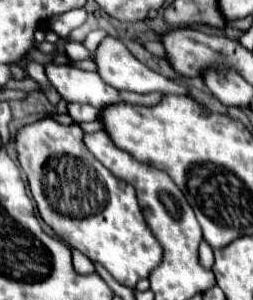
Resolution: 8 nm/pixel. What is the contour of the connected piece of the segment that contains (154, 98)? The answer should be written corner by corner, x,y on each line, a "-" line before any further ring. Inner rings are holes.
45,65
45,73
51,85
59,91
65,101
77,101
87,105
107,105
107,103
137,103
137,105
153,105
161,101
161,93
127,93
117,91
111,85
103,83
95,71
83,71
69,65

